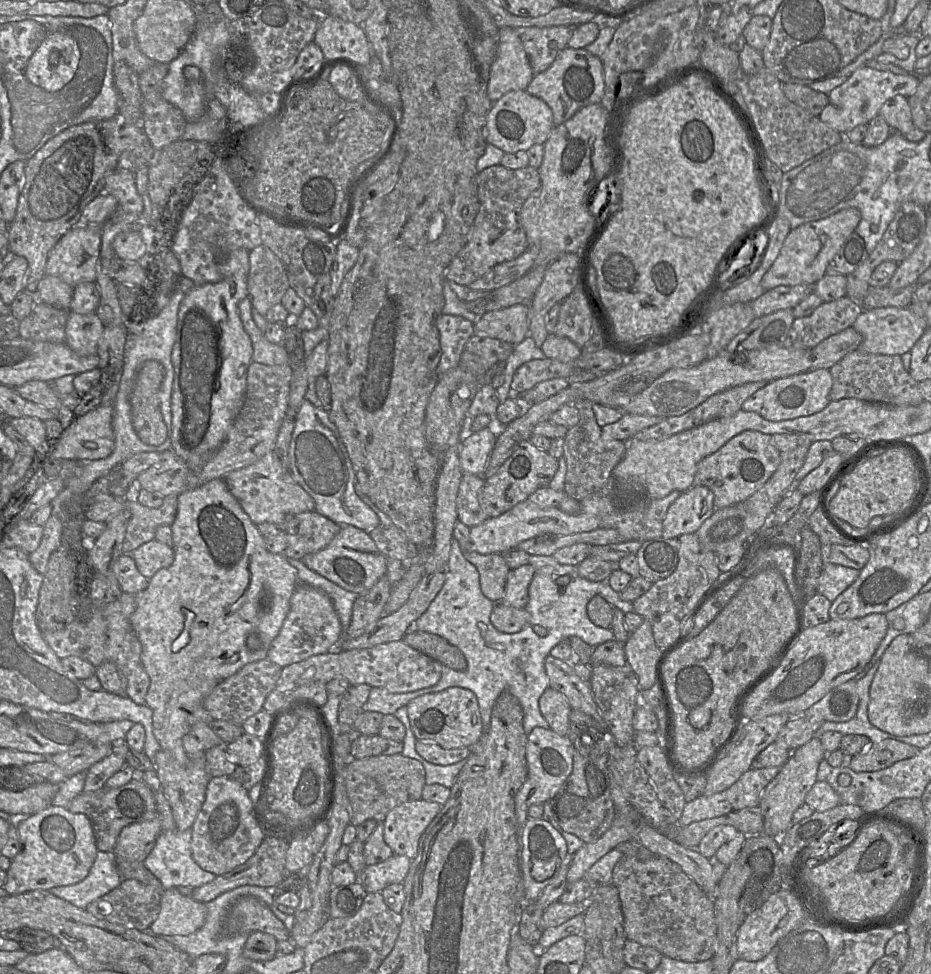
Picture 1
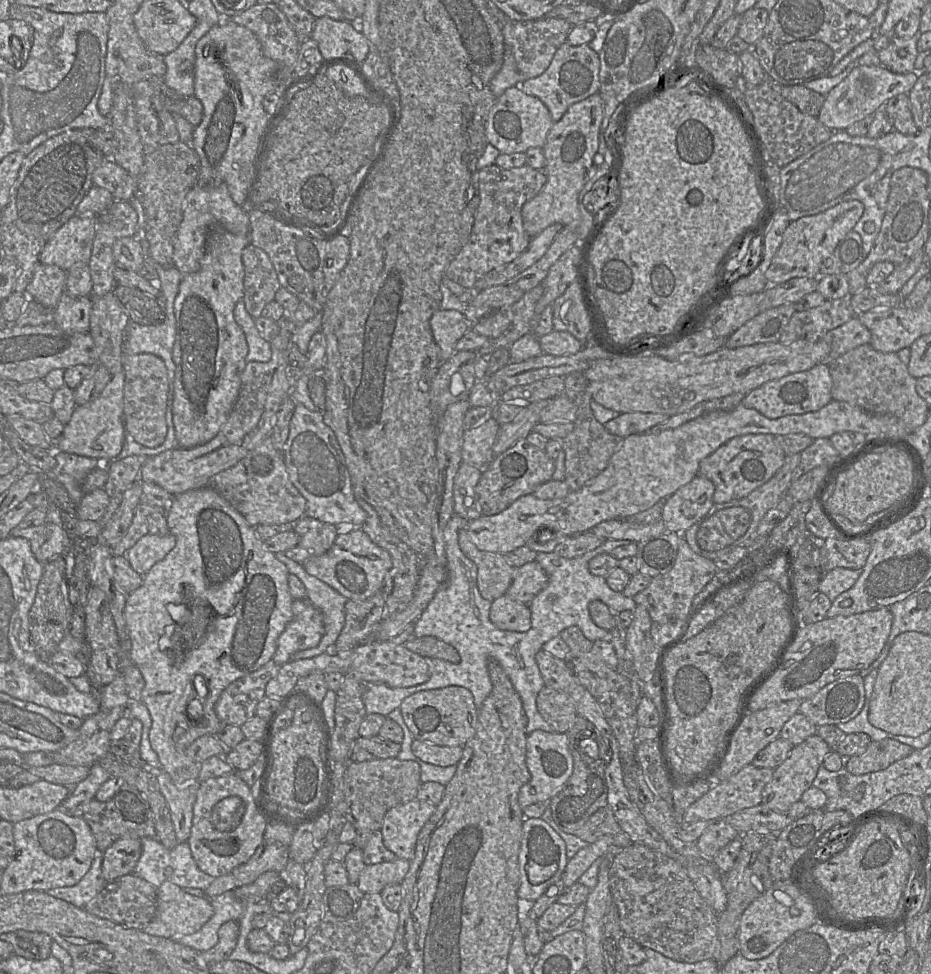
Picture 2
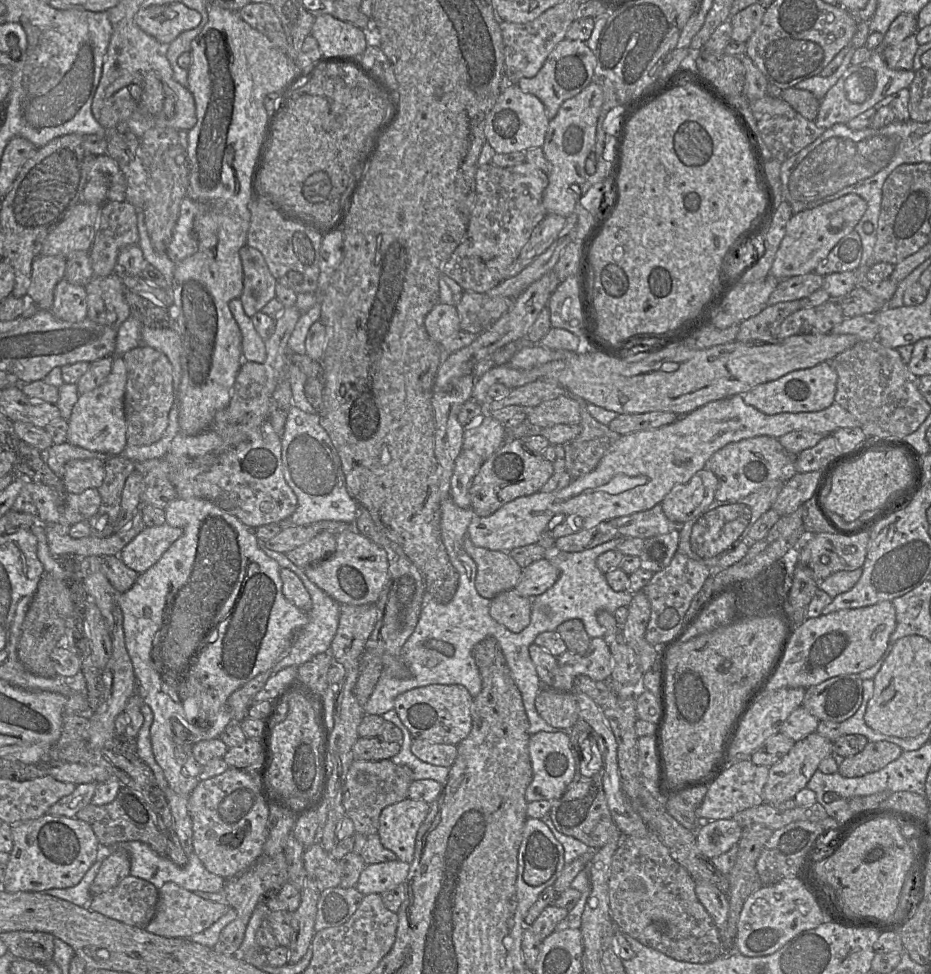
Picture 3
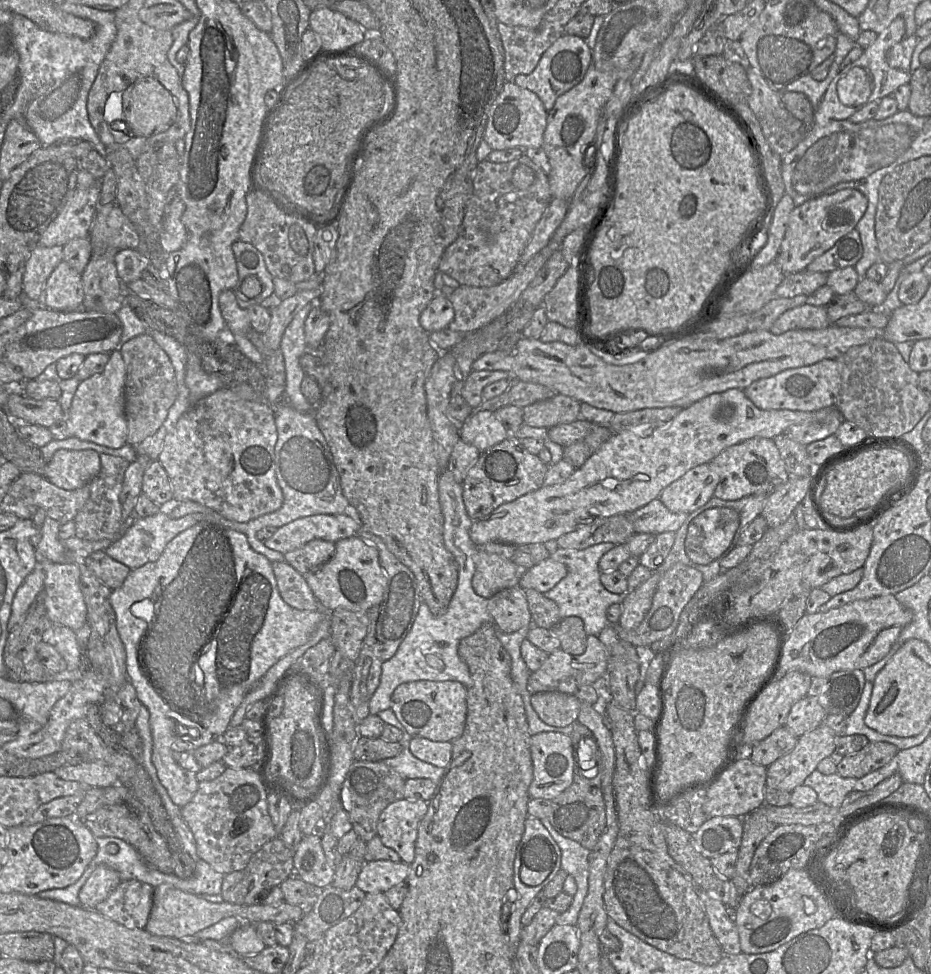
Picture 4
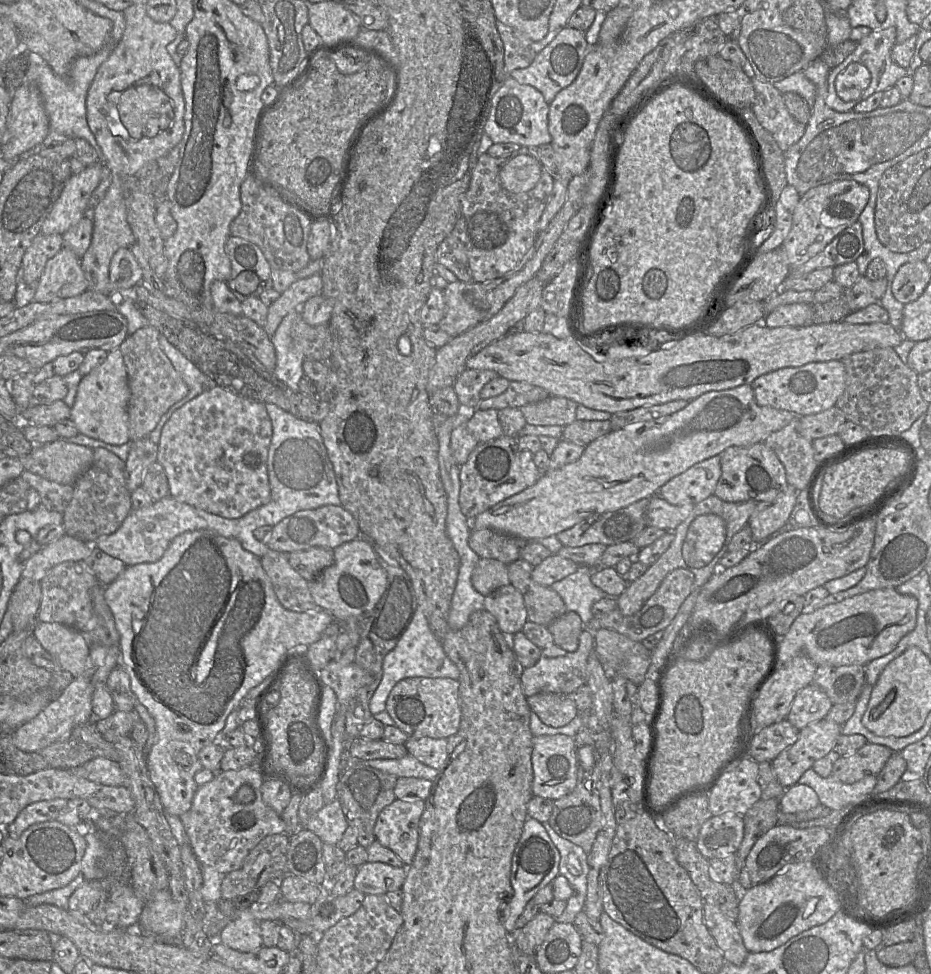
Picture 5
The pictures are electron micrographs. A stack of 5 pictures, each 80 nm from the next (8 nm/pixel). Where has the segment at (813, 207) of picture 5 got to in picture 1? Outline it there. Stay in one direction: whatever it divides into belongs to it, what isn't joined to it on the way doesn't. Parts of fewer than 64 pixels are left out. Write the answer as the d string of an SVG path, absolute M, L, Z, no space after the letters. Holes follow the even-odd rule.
M847 208L814 222L791 229L780 249L779 255L764 275L761 285L764 291L778 286L815 285L826 275L829 262L839 252L846 239L855 232L861 220L856 208Z

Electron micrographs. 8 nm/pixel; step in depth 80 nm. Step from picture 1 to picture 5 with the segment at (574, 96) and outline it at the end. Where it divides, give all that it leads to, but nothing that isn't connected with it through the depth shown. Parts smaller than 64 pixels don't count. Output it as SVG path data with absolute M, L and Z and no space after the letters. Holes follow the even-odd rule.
M566 26L526 68L513 70L509 77L520 84L530 85L543 95L548 105L553 102L559 91L569 86L578 76L590 46L585 39L585 33Z

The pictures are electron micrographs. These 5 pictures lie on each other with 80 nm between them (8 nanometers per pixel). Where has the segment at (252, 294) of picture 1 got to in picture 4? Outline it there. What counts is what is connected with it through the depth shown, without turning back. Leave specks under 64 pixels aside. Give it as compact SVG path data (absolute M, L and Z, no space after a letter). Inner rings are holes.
M237 240L232 244L232 250L238 271L238 286L250 275L256 276L261 284L262 291L254 298L247 298L239 288L233 290L238 305L247 311L250 306L261 304L265 298L274 293L273 277L266 267L263 255L252 244Z

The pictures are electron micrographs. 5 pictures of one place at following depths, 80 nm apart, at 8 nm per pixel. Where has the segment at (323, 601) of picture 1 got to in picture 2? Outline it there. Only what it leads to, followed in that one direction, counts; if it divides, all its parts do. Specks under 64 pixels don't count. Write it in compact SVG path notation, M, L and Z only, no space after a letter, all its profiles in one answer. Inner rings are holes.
M307 598L293 600L293 617L279 636L272 662L277 666L290 661L298 651L317 646L324 634L323 615Z

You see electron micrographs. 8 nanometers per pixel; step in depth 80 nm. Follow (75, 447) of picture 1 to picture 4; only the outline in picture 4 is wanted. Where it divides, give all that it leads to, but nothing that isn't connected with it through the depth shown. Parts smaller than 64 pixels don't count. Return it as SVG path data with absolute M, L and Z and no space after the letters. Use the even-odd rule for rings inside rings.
M116 349L110 353L109 360L102 372L81 381L78 385L69 414L73 436L115 449L127 443L125 380L125 362L120 351Z

